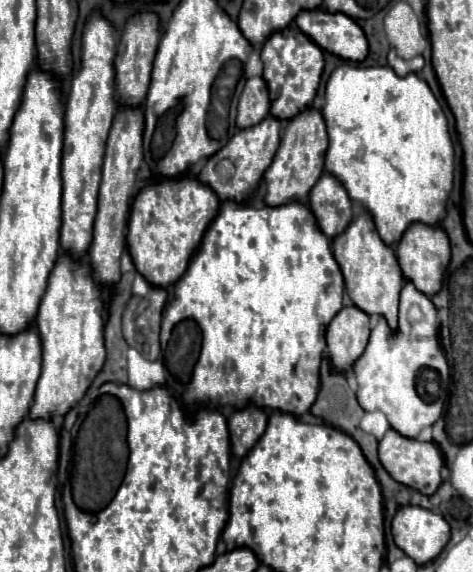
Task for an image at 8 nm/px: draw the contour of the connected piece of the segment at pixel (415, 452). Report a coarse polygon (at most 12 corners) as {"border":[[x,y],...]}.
{"border":[[389,429],[379,461],[395,481],[425,495],[441,485],[443,457],[431,441]]}

